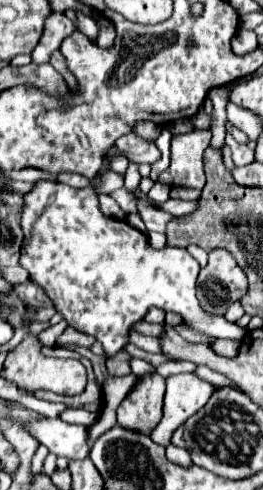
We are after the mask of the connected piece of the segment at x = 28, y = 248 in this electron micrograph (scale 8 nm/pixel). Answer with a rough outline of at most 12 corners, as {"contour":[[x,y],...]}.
{"contour":[[94,186],[24,194],[20,262],[108,356],[150,308],[246,334],[196,298],[186,248],[152,248]]}

